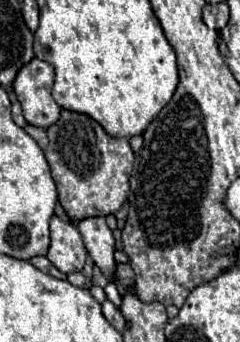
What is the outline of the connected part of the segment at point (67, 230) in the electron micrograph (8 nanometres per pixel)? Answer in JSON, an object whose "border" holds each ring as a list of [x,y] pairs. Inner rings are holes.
{"border":[[[61,217],[51,219],[51,247],[47,259],[61,271],[61,273],[75,273],[81,271],[87,259],[87,249],[83,245],[83,237],[79,229],[63,221]]]}

